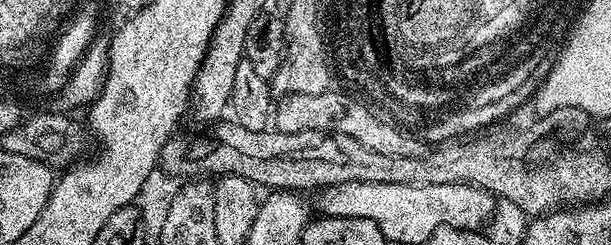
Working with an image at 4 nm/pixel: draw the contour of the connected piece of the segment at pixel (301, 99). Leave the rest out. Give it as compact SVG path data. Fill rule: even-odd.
M325 90L322 94L288 94L283 97L284 100L275 105L274 108L274 128L277 132L301 132L302 130L318 130L322 133L341 132L343 136L353 136L362 146L370 146L370 150L375 150L377 154L398 154L401 158L418 158L424 156L430 151L429 145L420 141L395 123L377 123L376 113L366 106L357 107L350 100L345 100L340 90ZM348 113L348 127L342 125L342 120Z

